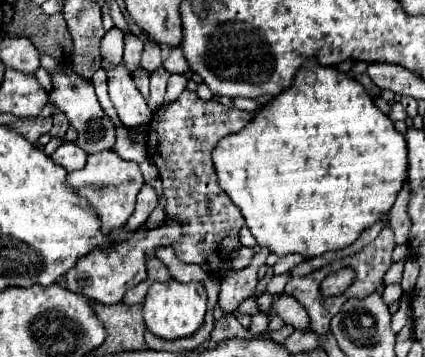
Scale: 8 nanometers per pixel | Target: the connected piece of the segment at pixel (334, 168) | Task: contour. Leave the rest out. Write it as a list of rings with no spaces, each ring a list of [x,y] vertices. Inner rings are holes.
[[[308,60],[308,63],[297,72],[296,78],[288,90],[280,92],[274,100],[270,100],[260,110],[256,110],[252,114],[252,118],[248,120],[248,124],[240,132],[228,134],[222,140],[218,140],[216,148],[212,150],[212,160],[216,166],[220,188],[240,208],[240,212],[246,220],[246,226],[250,228],[250,232],[254,234],[254,238],[260,246],[270,248],[278,256],[298,252],[306,258],[314,258],[328,250],[340,250],[340,248],[352,244],[364,228],[372,226],[372,222],[376,222],[378,218],[388,214],[388,210],[392,208],[396,194],[406,178],[408,150],[406,150],[404,136],[394,128],[394,122],[384,112],[380,112],[380,108],[374,104],[374,100],[370,98],[370,94],[364,90],[364,86],[360,82],[352,80],[346,72],[340,72],[336,66],[320,66],[316,60]]]

